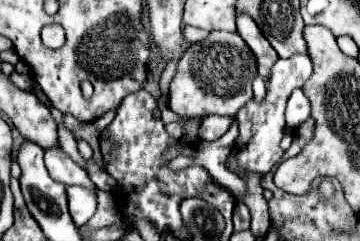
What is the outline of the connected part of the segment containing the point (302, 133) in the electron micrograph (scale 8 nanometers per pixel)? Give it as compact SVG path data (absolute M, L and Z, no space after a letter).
M310 117L310 119L306 119L298 129L294 129L294 135L292 135L292 145L290 145L290 149L282 155L282 161L286 161L286 159L290 159L290 157L294 157L310 139L312 139L312 129L314 129L314 119Z

